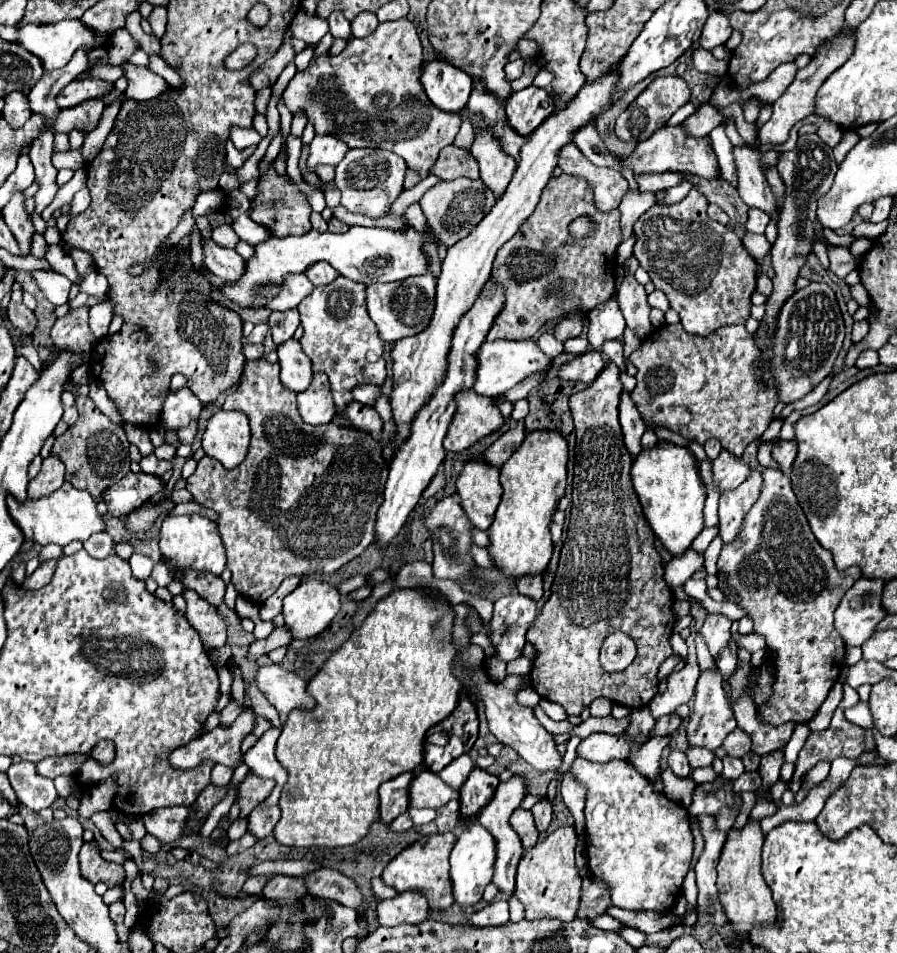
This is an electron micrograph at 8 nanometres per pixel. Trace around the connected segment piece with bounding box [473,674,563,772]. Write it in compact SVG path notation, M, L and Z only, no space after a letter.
M475 674L473 676L473 684L477 686L479 692L479 700L483 700L485 704L485 714L487 714L487 722L489 722L489 730L495 734L495 738L507 746L511 746L523 760L527 760L535 770L545 772L545 770L553 770L559 772L561 770L561 762L563 756L557 752L555 742L551 740L549 732L541 726L541 722L535 718L533 708L525 708L521 704L517 704L515 700L515 690L521 688L523 678L521 676L511 676L505 678L501 684L495 684L487 678L487 674Z

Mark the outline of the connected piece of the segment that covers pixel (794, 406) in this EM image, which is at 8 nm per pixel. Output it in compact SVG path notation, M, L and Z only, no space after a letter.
M829 374L827 378L823 378L823 380L819 382L819 386L817 386L813 392L809 392L805 398L801 398L801 400L791 402L789 406L785 406L783 412L781 412L781 418L787 418L787 416L791 414L791 410L803 410L803 408L807 408L807 406L817 404L817 402L825 396L825 392L827 392L827 388L829 388L829 384L831 384L831 378L833 378L833 374Z

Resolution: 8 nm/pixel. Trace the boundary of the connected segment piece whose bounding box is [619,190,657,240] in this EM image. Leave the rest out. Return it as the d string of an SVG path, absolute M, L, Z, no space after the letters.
M631 190L627 192L627 198L623 198L619 212L621 212L621 236L623 240L627 240L633 234L633 220L637 220L637 216L641 212L645 212L649 206L653 206L657 200L653 194L643 192L643 194L633 194Z

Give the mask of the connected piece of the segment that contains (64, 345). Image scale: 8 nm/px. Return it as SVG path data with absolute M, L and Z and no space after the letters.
M85 306L59 318L53 324L49 336L59 352L93 348L97 344L97 338L91 334L89 324L87 324L87 308Z

